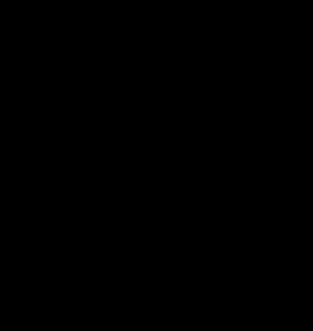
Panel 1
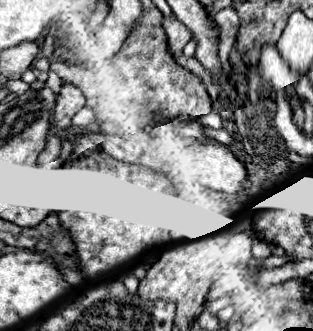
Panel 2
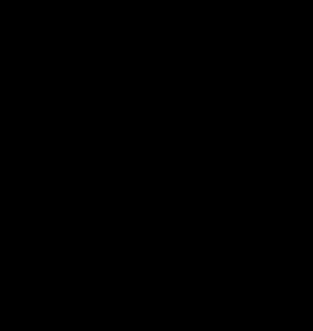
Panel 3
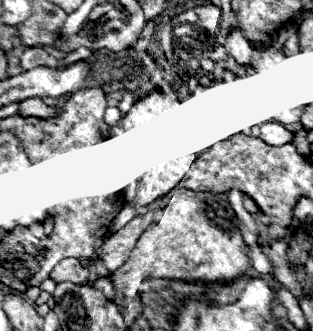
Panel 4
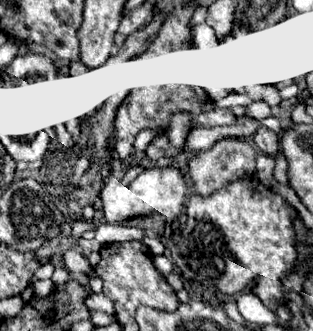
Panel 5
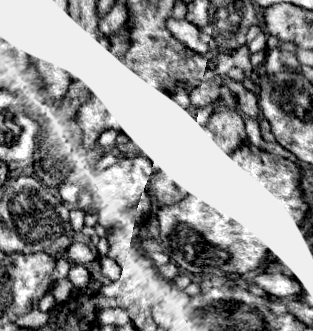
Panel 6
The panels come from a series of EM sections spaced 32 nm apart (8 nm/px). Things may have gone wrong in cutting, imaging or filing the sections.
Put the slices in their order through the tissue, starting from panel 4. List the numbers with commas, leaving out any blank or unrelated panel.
4, 2, 6, 5

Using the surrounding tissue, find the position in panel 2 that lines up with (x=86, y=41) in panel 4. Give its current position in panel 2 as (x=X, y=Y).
(x=252, y=88)

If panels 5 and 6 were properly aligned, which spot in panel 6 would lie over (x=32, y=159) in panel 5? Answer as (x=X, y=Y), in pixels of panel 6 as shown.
(x=21, y=158)

